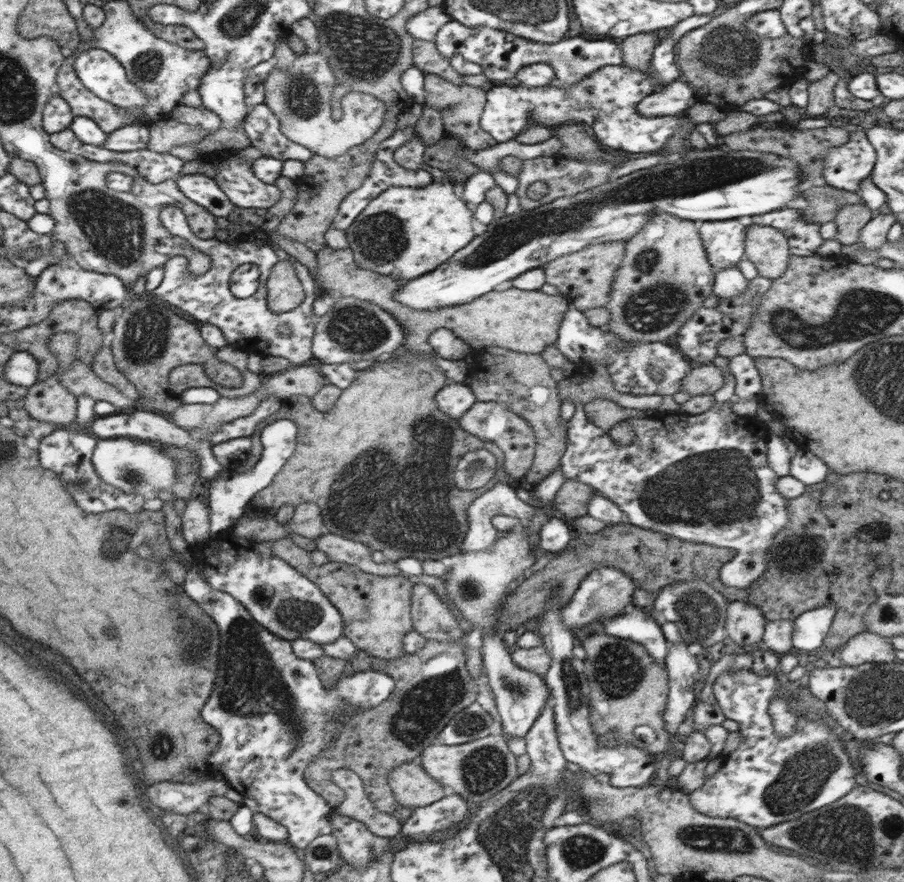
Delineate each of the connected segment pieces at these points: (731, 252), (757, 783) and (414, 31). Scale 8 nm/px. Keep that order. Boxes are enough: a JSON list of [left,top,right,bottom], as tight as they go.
[[697,217,753,270],[689,670,856,828],[406,6,451,41]]

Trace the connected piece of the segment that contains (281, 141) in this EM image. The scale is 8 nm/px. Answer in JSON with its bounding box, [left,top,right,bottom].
[242,104,314,163]

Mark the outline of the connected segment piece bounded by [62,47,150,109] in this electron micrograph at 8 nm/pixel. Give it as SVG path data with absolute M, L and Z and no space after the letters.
M92 47L84 50L62 48L62 52L65 54L66 59L74 58L74 63L70 62L69 68L76 72L76 76L82 80L82 84L84 84L92 94L98 95L98 98L103 98L105 102L124 109L149 106L150 100L146 97L146 94L138 85L128 80L126 70L122 64L114 58L114 55L106 52L106 50Z

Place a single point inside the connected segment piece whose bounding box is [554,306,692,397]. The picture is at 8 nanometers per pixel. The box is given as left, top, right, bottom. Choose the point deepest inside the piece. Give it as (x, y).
(627, 364)

